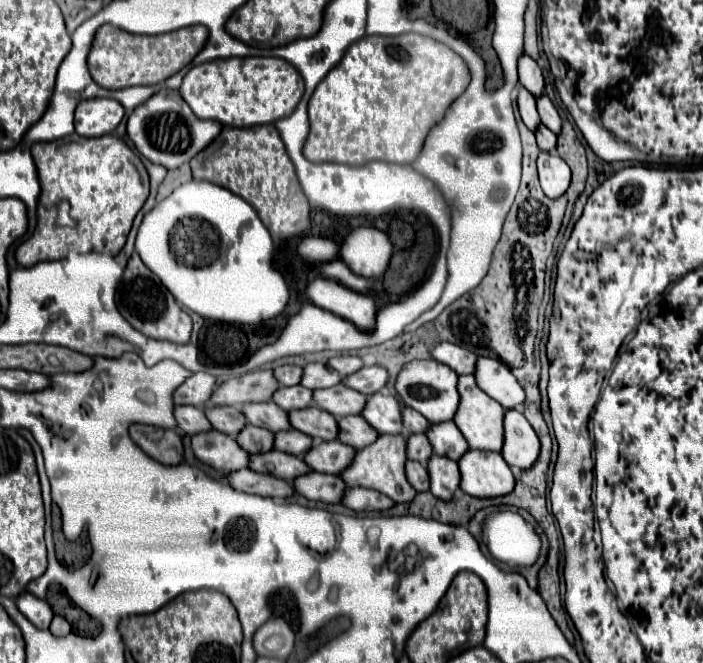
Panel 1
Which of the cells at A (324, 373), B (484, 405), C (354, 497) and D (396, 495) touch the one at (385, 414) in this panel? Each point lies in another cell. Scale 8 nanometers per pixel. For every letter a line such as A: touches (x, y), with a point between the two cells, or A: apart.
A: apart
B: apart
C: apart
D: touches (390, 433)

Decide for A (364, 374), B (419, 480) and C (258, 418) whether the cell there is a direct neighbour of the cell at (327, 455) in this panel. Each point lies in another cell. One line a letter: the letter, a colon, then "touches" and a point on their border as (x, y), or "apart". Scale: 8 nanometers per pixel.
A: apart
B: apart
C: apart

